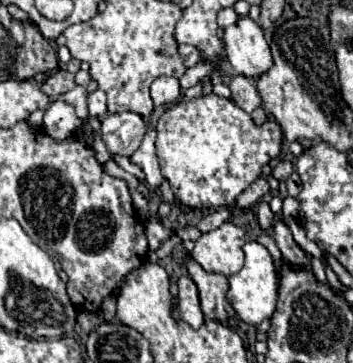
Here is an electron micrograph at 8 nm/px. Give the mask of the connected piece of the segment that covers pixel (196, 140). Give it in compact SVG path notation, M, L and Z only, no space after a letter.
M214 93L182 101L162 113L156 125L156 157L160 161L162 177L170 183L176 199L188 207L200 211L214 211L218 207L234 207L242 191L246 191L262 173L262 165L282 153L282 129L276 121L256 125L252 117L236 107L230 99L222 99Z

